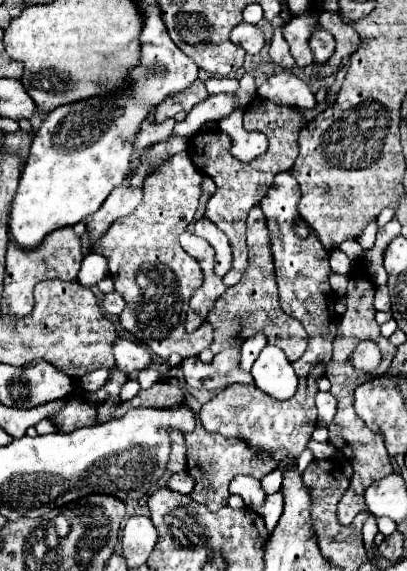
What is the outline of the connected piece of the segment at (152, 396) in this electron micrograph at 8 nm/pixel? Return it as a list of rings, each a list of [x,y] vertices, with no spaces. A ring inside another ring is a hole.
[[[158,381],[150,389],[142,389],[132,401],[120,403],[112,417],[122,417],[130,407],[172,407],[184,401],[182,389],[170,381]]]

